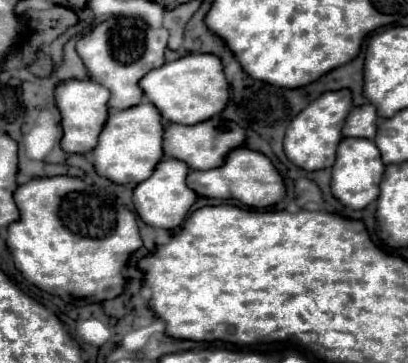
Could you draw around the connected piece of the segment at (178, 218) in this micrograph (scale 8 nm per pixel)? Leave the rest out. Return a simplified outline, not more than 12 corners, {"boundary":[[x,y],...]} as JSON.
{"boundary":[[168,158],[134,190],[140,218],[174,230],[198,200],[188,164]]}

